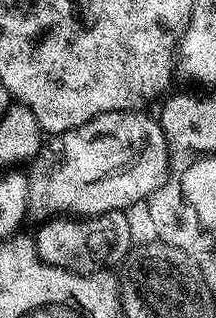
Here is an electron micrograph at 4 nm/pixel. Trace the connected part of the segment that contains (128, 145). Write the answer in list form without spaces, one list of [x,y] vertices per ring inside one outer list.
[[[114,111],[113,113],[103,113],[86,123],[82,127],[74,127],[65,133],[58,133],[49,136],[44,144],[40,146],[38,155],[30,162],[26,169],[28,178],[28,209],[27,216],[36,220],[36,223],[43,223],[49,219],[57,217],[75,217],[83,219],[85,217],[101,217],[104,213],[114,213],[117,211],[131,210],[131,205],[147,202],[158,187],[162,187],[164,180],[168,178],[168,144],[166,143],[164,129],[155,116],[147,117],[144,111]]]

